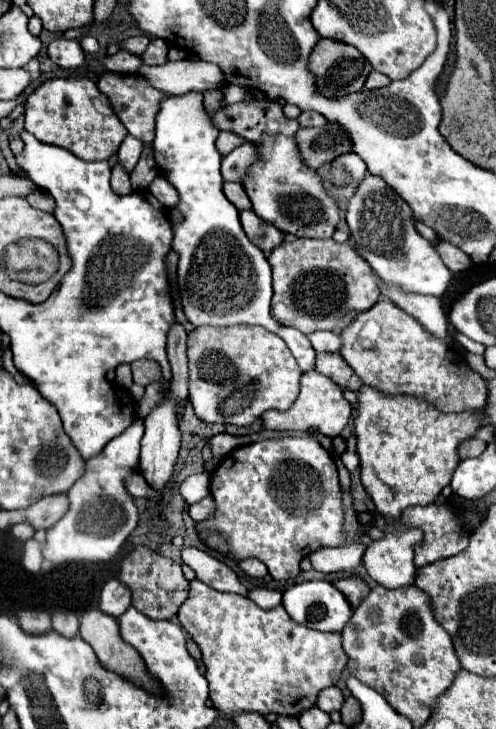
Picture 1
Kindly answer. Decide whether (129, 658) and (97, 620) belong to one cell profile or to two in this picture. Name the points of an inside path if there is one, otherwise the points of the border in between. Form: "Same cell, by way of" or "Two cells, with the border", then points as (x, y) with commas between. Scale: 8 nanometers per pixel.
Same cell, by way of (113, 639)

